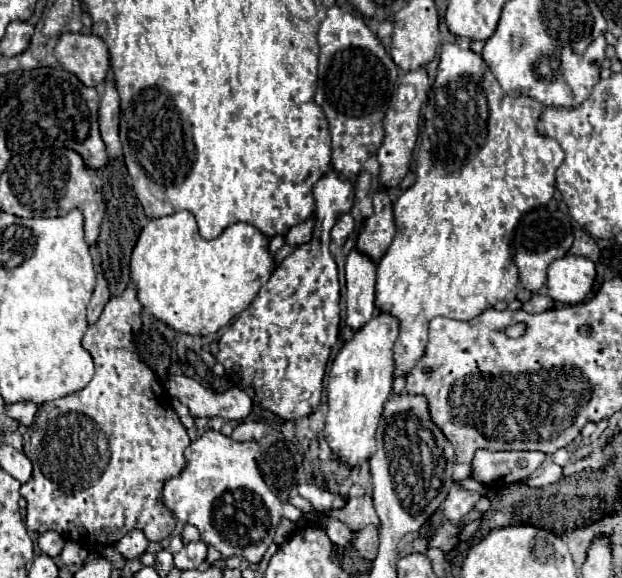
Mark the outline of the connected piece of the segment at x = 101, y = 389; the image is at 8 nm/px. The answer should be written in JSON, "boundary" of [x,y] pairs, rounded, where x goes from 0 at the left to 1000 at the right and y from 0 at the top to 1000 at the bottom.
{"boundary":[[[201,502],[195,512],[188,516],[178,516],[172,522],[172,533],[166,536],[166,547],[159,550],[156,561],[143,564],[137,581],[133,581],[133,602],[146,612],[150,626],[153,626],[153,651],[150,657],[127,678],[117,678],[117,682],[108,682],[101,689],[92,689],[92,692],[82,692],[82,696],[72,696],[63,702],[59,716],[56,716],[56,730],[43,740],[43,747],[37,751],[37,782],[40,789],[53,799],[53,824],[43,837],[34,841],[34,858],[43,865],[43,896],[40,896],[40,907],[50,920],[59,920],[59,924],[69,924],[69,920],[79,920],[79,917],[88,917],[95,920],[105,934],[114,934],[114,938],[127,938],[133,945],[159,945],[159,941],[172,941],[172,945],[185,945],[201,924],[207,924],[211,917],[227,917],[240,938],[259,938],[265,934],[278,913],[285,910],[285,900],[281,893],[265,879],[262,865],[259,865],[259,848],[262,848],[262,837],[285,824],[294,810],[297,810],[297,775],[304,772],[304,754],[301,754],[301,744],[294,740],[288,720],[281,716],[281,709],[275,706],[272,699],[272,689],[262,675],[262,668],[256,664],[256,657],[249,654],[249,647],[243,644],[243,637],[236,637],[227,623],[223,623],[223,612],[217,609],[217,595],[214,595],[214,571],[223,571],[227,567],[227,522],[220,519],[220,505],[217,502]]]}

